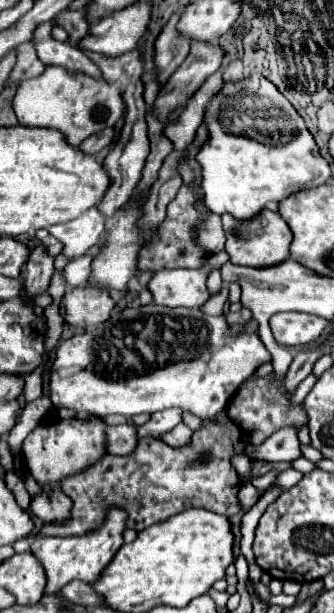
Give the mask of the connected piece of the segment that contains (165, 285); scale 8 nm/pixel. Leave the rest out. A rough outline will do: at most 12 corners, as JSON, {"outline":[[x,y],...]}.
{"outline":[[161,269],[149,281],[157,305],[199,307],[209,299],[209,269]]}

